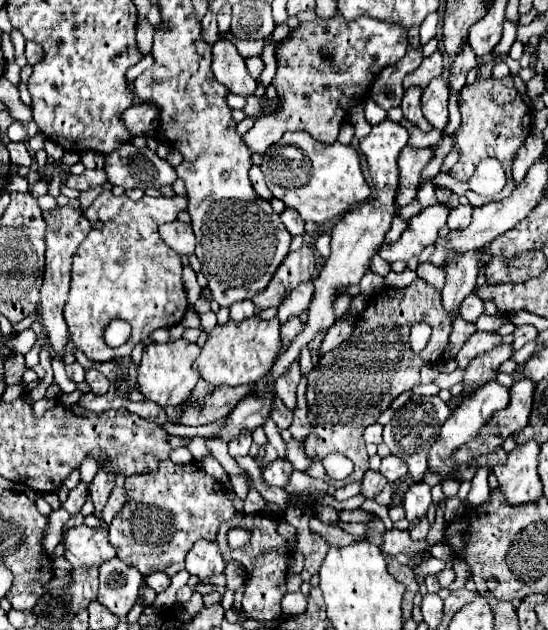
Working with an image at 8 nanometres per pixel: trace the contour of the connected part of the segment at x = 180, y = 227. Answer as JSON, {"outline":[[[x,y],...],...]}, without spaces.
{"outline":[[[173,220],[173,222],[163,224],[159,228],[159,234],[177,254],[187,254],[187,256],[193,254],[193,250],[195,250],[195,234],[193,234],[191,224]]]}

